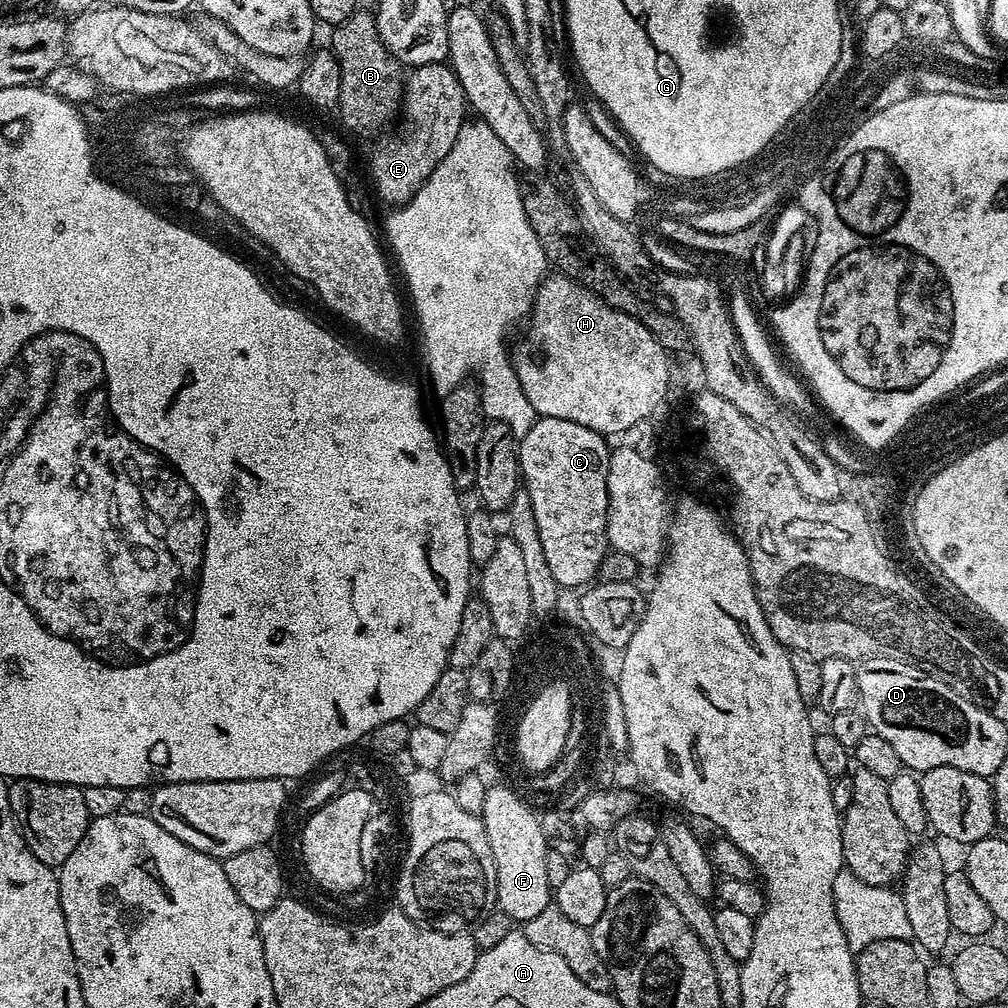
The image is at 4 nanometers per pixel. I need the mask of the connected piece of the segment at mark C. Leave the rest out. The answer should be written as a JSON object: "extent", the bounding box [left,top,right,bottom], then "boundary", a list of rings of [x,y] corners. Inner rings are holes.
{"extent":[518,416,610,589],"boundary":[[[541,416],[534,422],[534,426],[530,426],[525,436],[519,437],[518,455],[522,488],[529,494],[538,538],[541,539],[542,549],[545,550],[546,565],[561,589],[576,588],[584,583],[587,585],[604,560],[604,552],[606,553],[608,548],[606,474],[609,451],[610,444],[605,437],[586,426],[578,426],[578,422],[566,422],[562,418]]]}

